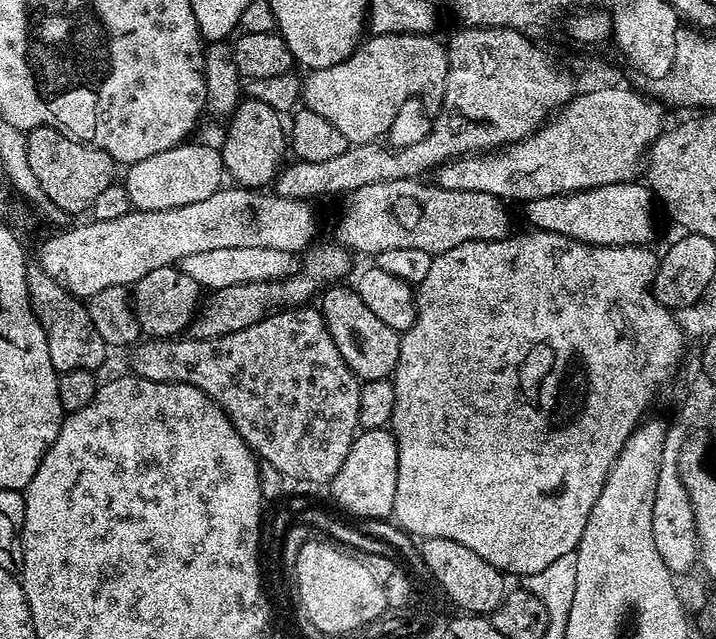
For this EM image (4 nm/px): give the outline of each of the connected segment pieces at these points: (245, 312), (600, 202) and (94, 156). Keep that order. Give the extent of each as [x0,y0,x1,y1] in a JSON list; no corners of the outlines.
[[190,243,353,340],[523,182,656,246],[26,128,118,214]]

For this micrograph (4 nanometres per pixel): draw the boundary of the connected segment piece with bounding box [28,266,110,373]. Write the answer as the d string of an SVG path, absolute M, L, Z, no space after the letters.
M32 266L28 269L28 297L32 303L34 314L40 320L46 334L46 346L50 346L50 362L54 362L57 373L69 372L70 370L95 370L102 366L102 362L110 355L110 349L106 342L102 342L94 322L90 322L87 303L81 297L72 296L61 284L46 270L39 266Z

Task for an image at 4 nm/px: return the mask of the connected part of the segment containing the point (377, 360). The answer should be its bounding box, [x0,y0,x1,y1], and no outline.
[318,286,401,382]

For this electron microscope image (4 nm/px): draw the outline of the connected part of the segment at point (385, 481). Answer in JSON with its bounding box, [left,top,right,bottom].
[330,427,398,520]

